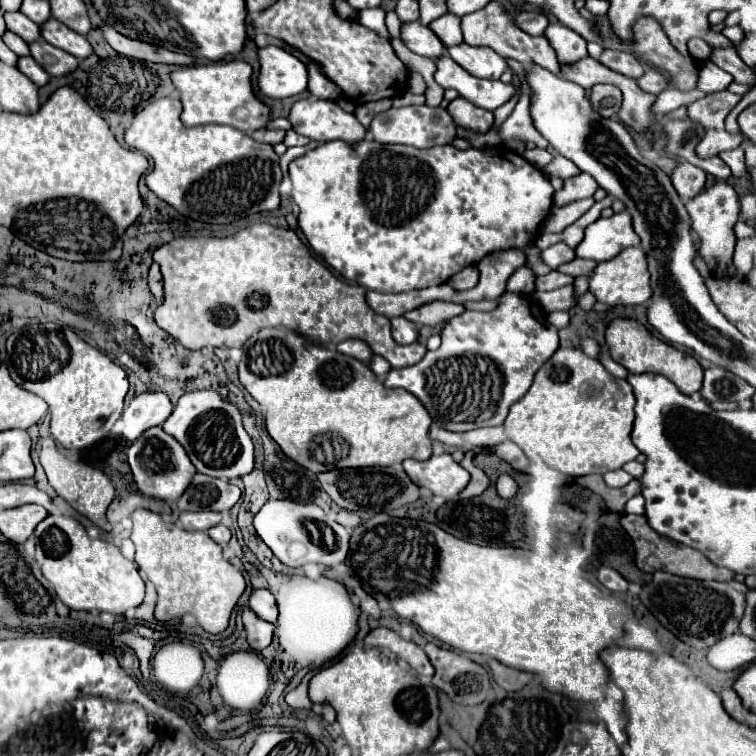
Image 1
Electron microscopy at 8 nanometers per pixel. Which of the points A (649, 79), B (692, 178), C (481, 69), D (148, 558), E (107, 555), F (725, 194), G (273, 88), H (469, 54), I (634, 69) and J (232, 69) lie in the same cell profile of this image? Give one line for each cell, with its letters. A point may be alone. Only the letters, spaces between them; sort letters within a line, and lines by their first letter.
A
B
C H
D
E
F
G
I
J

